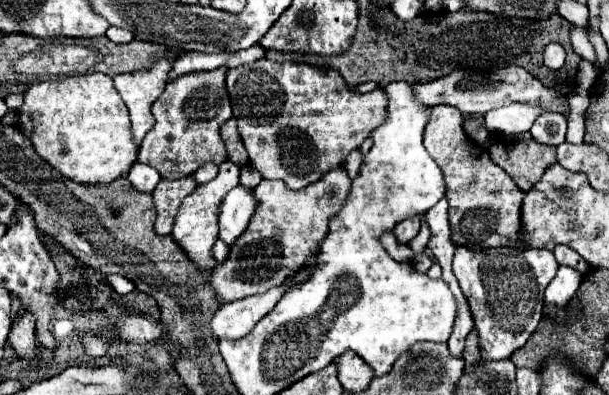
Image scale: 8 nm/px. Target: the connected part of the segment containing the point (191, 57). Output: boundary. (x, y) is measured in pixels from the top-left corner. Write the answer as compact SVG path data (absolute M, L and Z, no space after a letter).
M253 45L245 51L237 51L237 53L183 53L179 57L179 61L173 65L173 71L169 73L169 81L185 75L185 73L195 73L195 71L211 71L217 67L239 67L245 63L253 63L257 59L263 59L267 53L267 49L263 49L261 45Z

